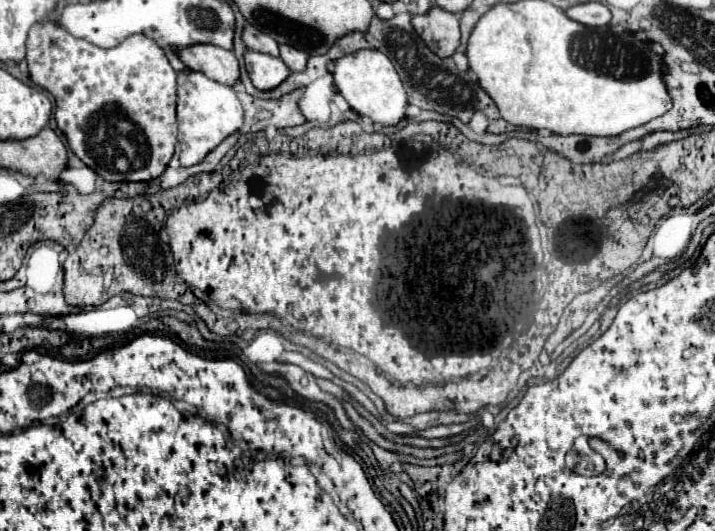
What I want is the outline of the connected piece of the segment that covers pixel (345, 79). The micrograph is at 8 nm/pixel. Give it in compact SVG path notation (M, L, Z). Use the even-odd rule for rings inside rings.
M363 49L337 59L333 65L333 79L339 93L347 99L347 103L359 115L367 115L373 123L387 127L387 125L397 125L405 119L407 93L403 89L399 73L395 71L395 65L381 51Z

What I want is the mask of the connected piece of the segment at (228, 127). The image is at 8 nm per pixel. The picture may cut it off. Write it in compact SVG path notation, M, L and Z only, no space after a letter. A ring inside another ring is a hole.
M197 71L179 73L177 121L179 121L179 135L177 135L175 155L179 157L179 163L183 167L191 167L201 163L205 155L213 151L223 139L241 129L243 107L231 87L221 85Z

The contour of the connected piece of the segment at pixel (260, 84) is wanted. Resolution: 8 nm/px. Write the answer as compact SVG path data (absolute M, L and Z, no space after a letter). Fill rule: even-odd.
M247 51L245 65L247 65L253 85L261 91L271 91L289 77L289 69L279 57L263 55L257 51Z

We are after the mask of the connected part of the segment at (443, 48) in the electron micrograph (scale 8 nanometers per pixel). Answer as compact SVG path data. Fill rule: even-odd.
M437 5L427 15L415 15L413 27L427 43L427 47L435 51L435 55L439 55L441 59L451 57L461 43L459 19Z

